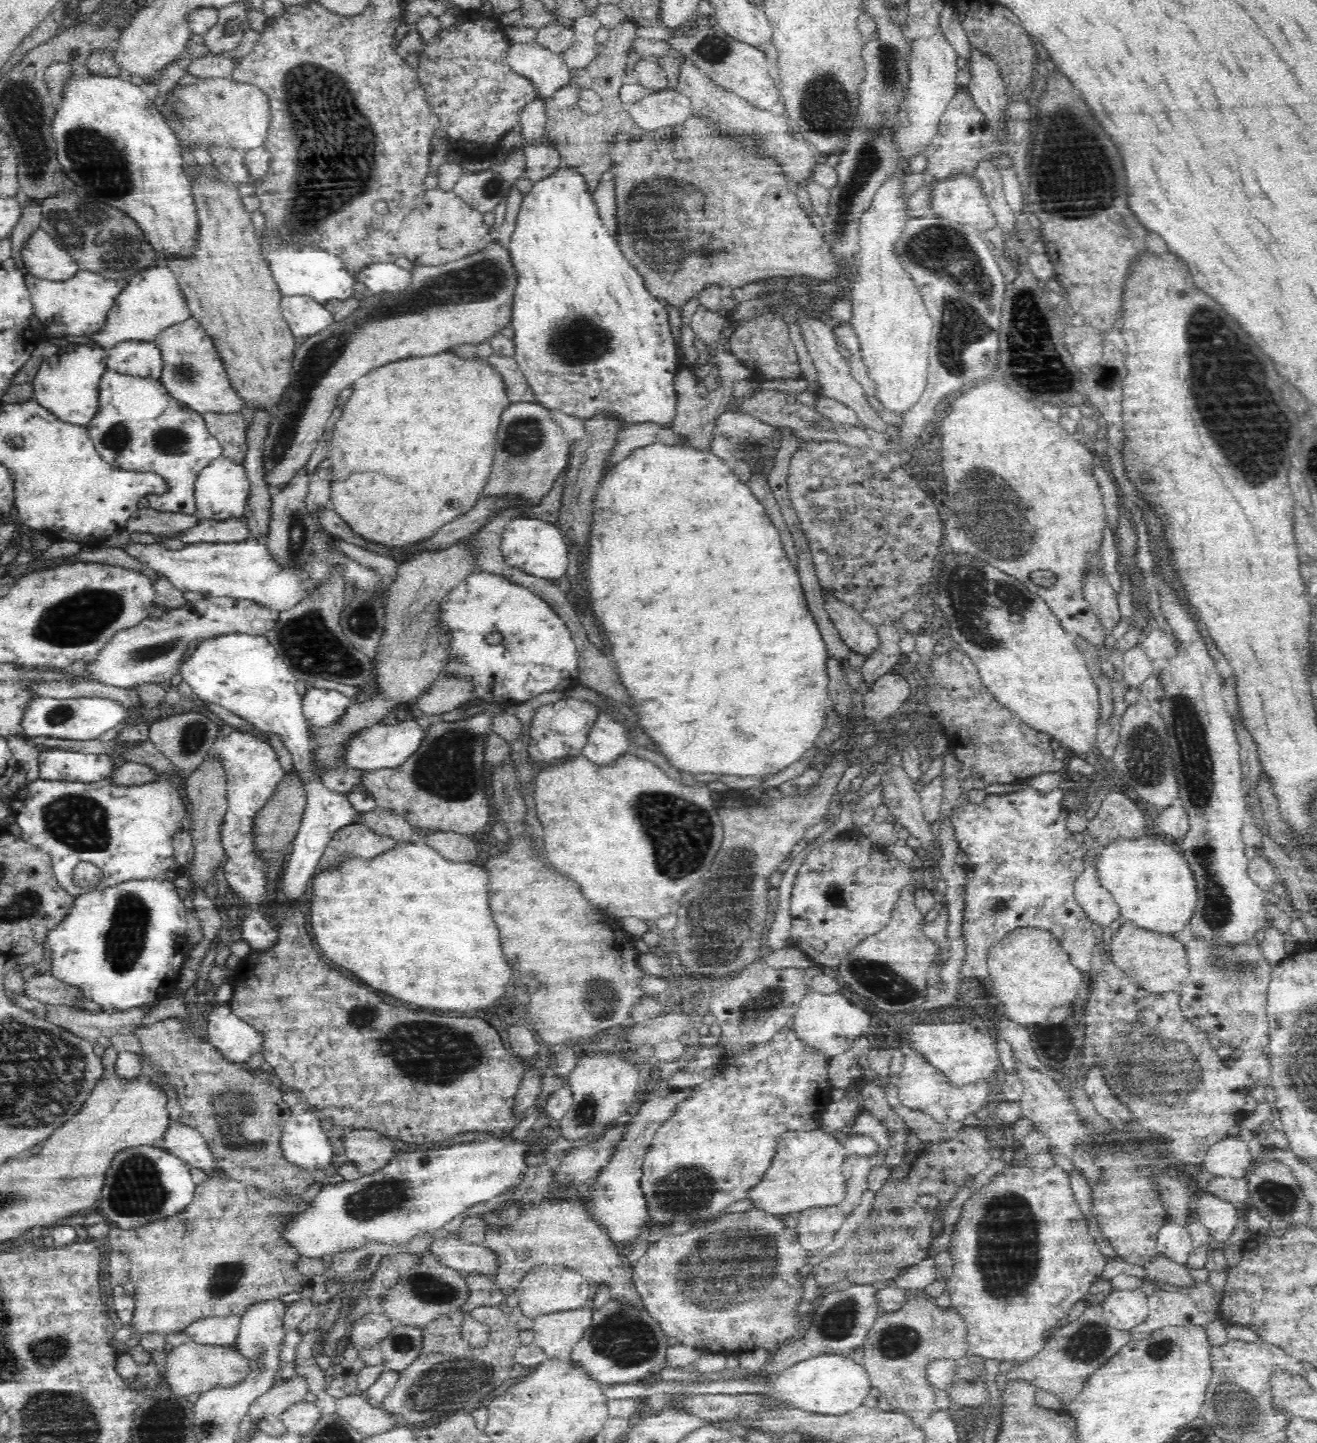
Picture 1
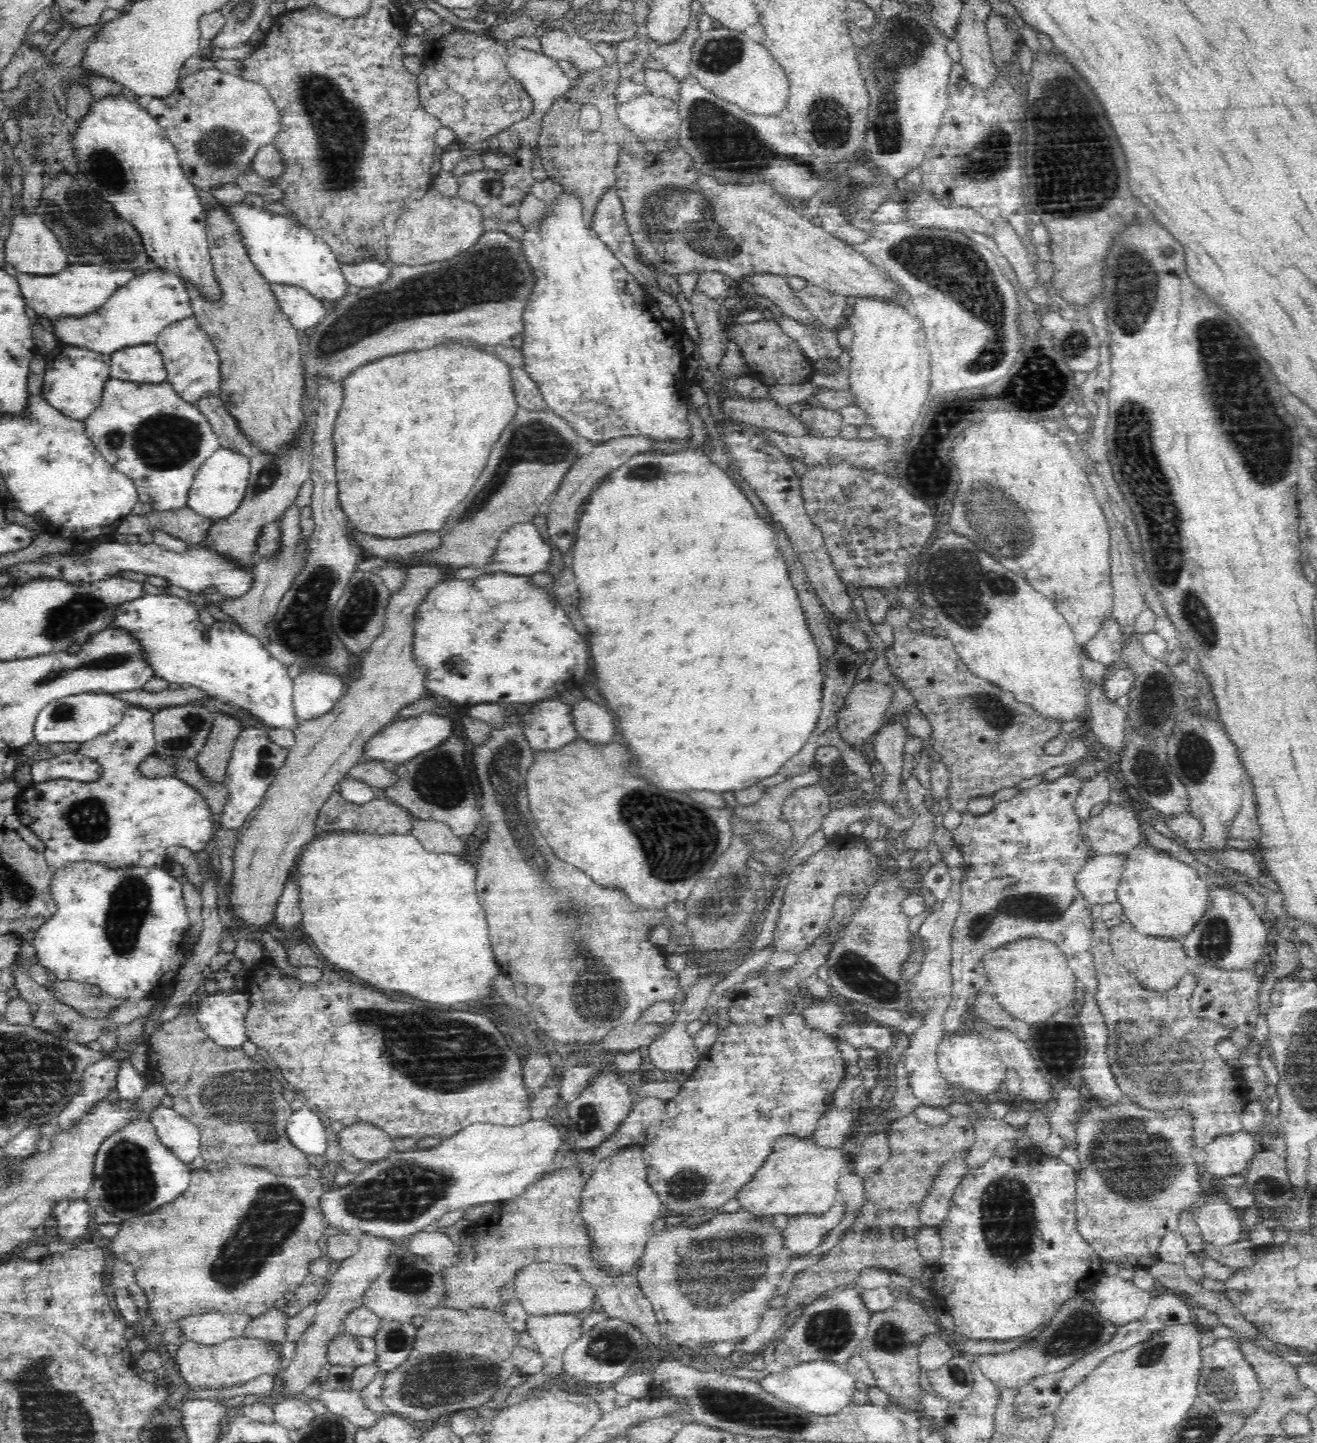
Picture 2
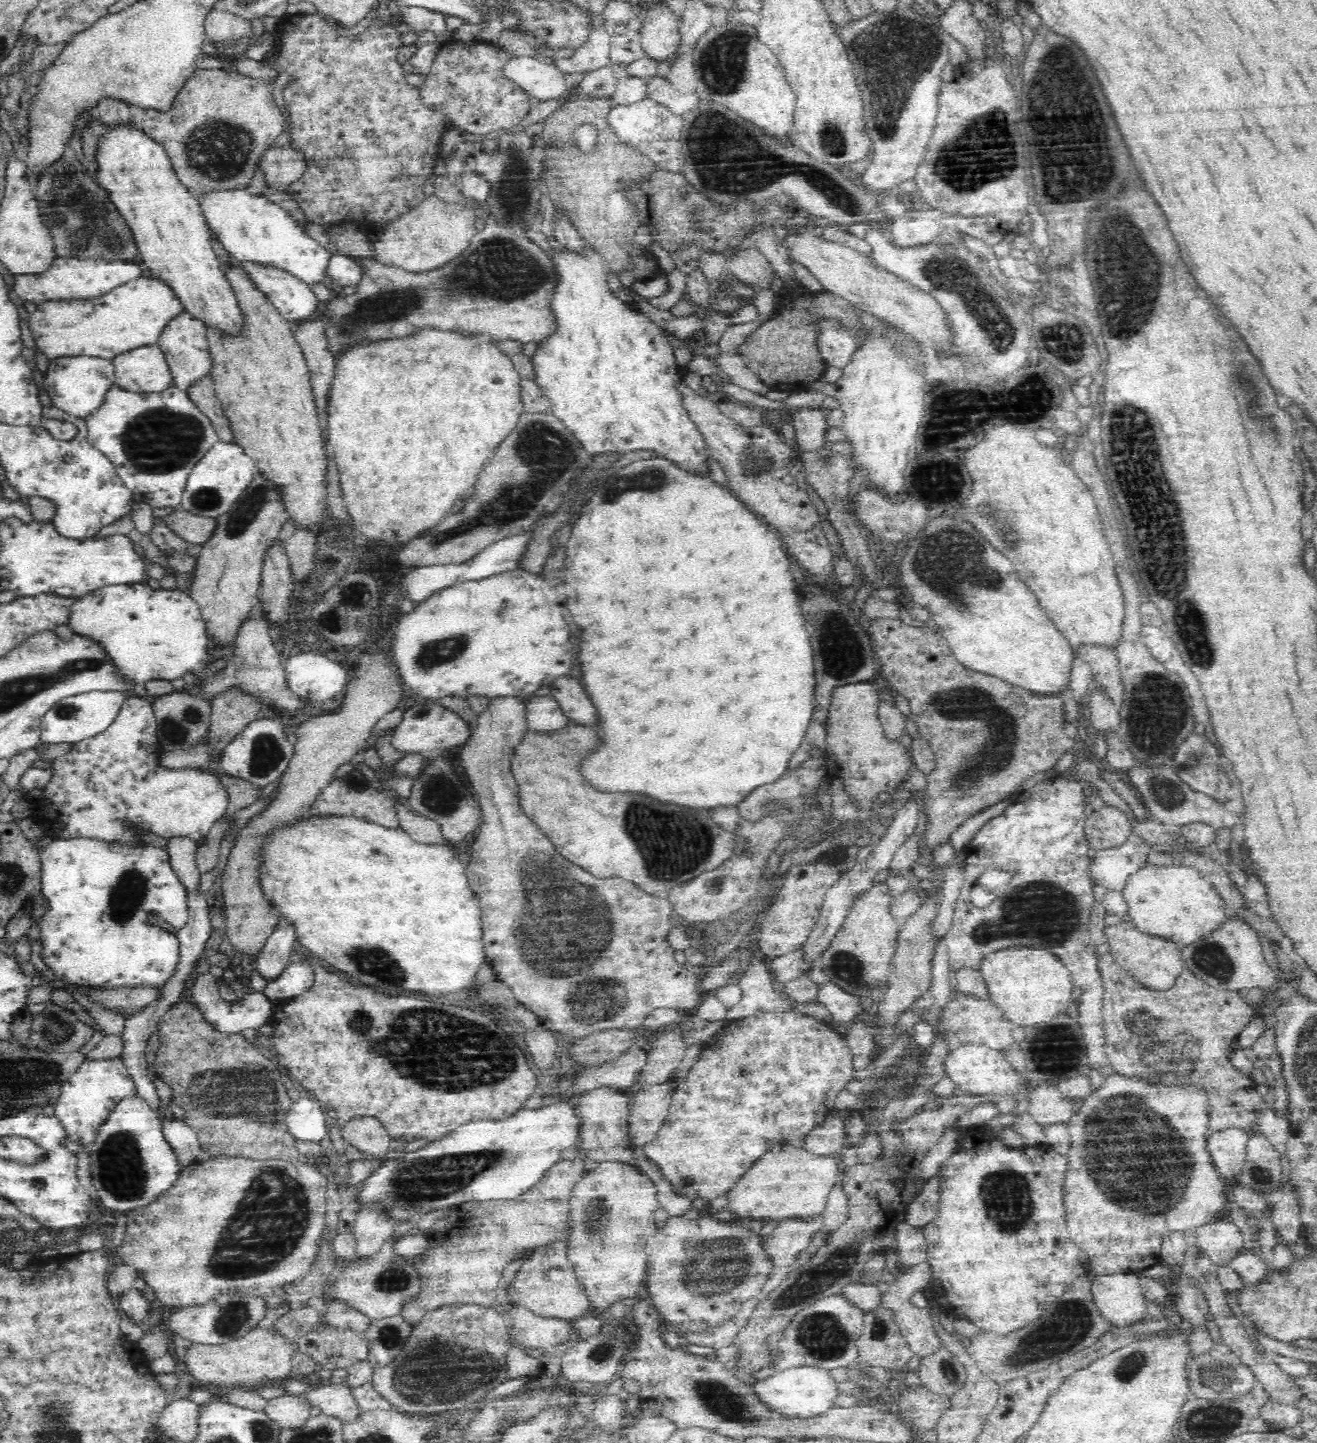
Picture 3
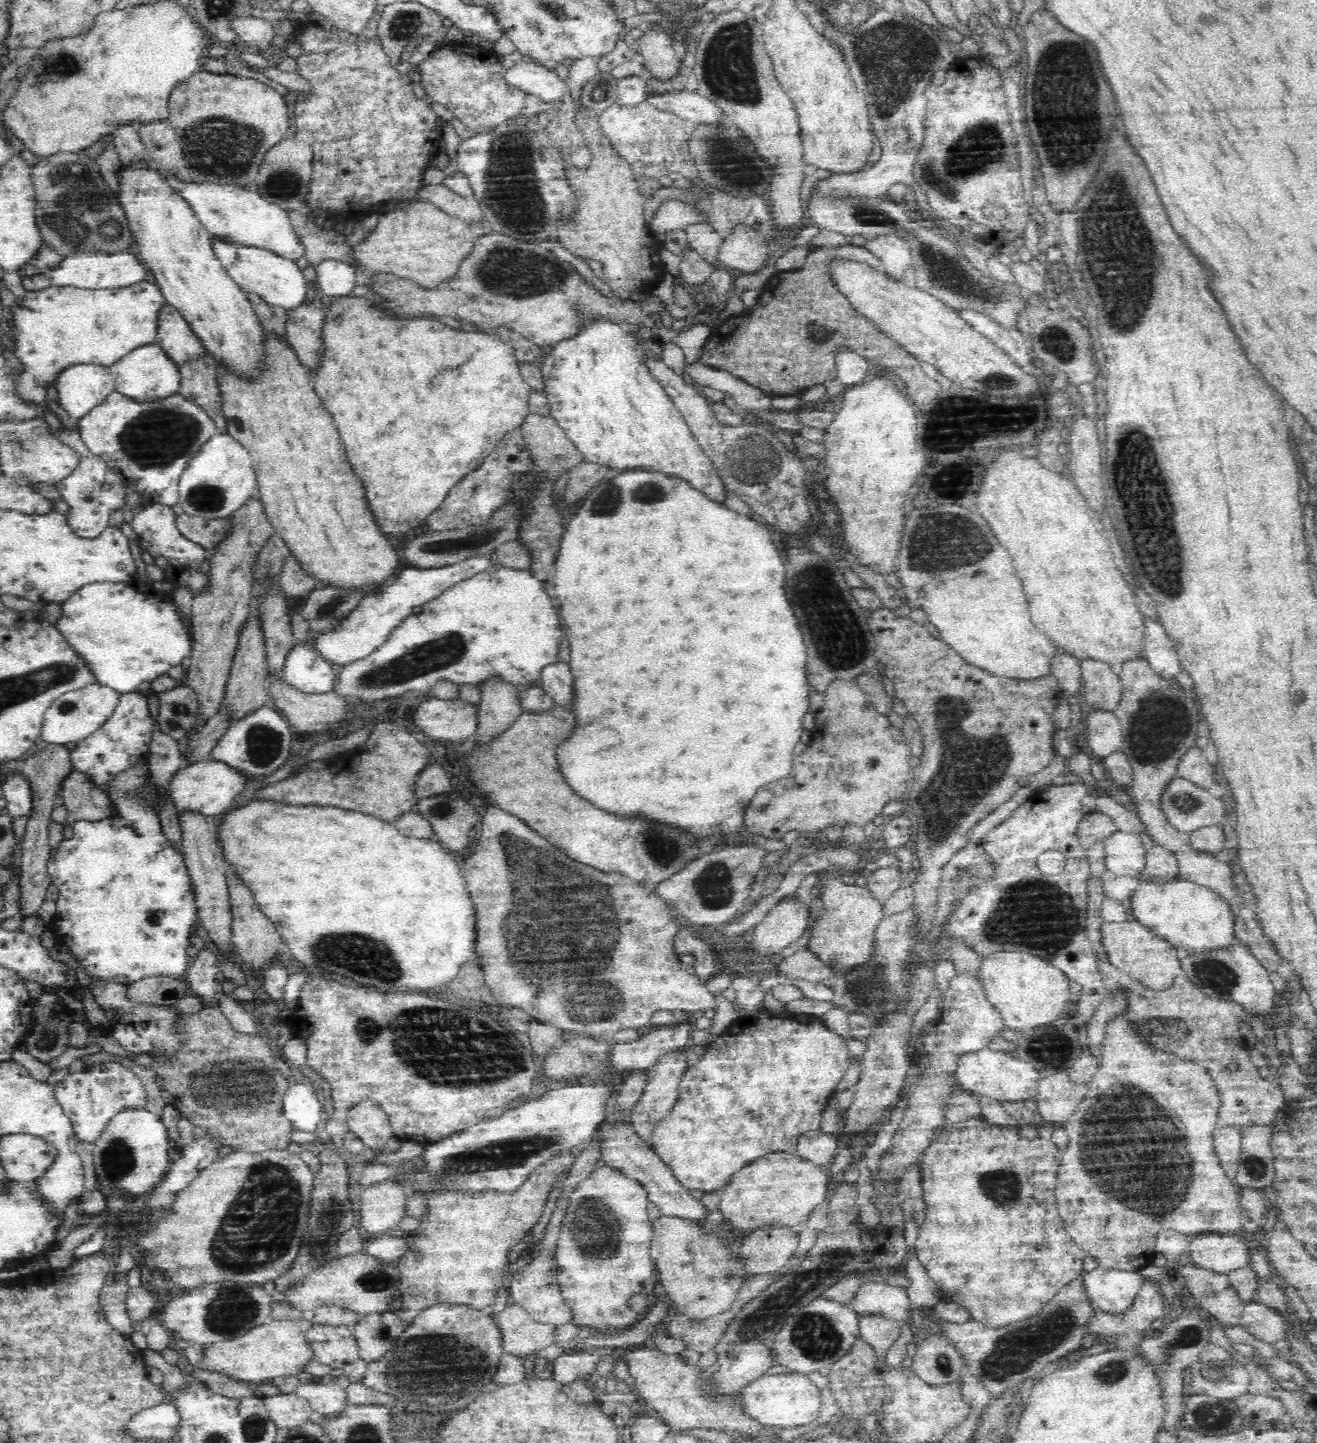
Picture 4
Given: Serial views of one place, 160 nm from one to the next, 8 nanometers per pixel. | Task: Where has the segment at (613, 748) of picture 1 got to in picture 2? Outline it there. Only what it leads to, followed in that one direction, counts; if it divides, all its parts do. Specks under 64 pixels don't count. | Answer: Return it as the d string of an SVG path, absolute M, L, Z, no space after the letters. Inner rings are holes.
M584 697L571 705L571 713L578 736L595 744L608 744L614 740L612 716L604 706Z

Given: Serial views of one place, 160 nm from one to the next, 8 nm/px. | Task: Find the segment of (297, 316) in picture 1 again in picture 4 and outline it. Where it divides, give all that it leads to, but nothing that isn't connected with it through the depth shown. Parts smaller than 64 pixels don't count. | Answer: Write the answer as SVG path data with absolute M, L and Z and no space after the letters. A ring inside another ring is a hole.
M212 237L211 246L218 260L228 272L228 275L242 287L245 292L254 292L263 298L269 305L280 306L285 310L293 309L306 298L308 289L304 275L296 261L290 257L278 255L266 247L246 245L228 241L222 237Z

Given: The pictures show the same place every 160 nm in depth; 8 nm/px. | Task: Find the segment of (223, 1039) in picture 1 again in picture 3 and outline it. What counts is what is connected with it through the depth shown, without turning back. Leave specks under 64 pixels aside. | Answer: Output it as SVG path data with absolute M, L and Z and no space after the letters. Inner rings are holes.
M209 972L206 974L200 974L194 984L192 984L192 1000L198 1005L203 1016L209 1024L212 1024L215 1029L220 1029L222 1032L240 1032L244 1029L255 1029L258 1030L262 1026L271 1025L275 1016L275 1006L272 1001L264 995L262 992L252 992L251 994L245 995L244 999L235 1001L234 999L227 999L220 992L220 982L216 976L212 976ZM235 1002L238 1003L239 1007L234 1009Z

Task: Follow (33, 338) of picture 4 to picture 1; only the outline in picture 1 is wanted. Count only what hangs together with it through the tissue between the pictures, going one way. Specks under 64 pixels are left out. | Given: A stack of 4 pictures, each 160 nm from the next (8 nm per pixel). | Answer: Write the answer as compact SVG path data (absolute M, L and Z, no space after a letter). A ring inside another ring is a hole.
M158 266L158 268L142 270L140 274L136 274L132 280L129 280L128 286L119 292L114 304L107 312L101 329L89 337L94 344L98 344L105 350L127 341L152 342L159 332L190 317L187 300L182 296L182 289L175 275L169 268Z

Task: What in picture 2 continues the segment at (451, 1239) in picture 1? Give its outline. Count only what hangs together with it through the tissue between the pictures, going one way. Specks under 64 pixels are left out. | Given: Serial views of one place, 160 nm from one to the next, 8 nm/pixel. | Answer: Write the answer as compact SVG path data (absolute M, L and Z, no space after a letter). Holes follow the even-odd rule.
M416 1232L409 1236L404 1248L430 1264L452 1264L458 1252L458 1246L454 1246L448 1237L440 1232Z

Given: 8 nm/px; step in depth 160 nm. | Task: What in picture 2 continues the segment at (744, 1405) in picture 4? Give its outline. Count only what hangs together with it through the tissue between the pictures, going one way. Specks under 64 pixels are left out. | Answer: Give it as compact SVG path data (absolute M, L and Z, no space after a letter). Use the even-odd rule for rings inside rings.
M825 1360L805 1362L777 1373L770 1373L759 1383L766 1392L787 1402L790 1406L820 1416L833 1415L853 1404L853 1394L857 1390L856 1379L847 1371L846 1366L838 1366Z

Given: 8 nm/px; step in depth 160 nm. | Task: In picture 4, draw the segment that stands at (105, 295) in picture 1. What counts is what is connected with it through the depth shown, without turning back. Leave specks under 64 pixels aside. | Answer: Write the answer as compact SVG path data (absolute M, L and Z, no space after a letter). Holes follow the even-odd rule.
M102 249L65 256L62 264L46 275L22 277L22 286L26 291L44 288L46 285L74 285L80 288L114 289L126 288L146 280L147 268L142 266L129 249L106 251Z

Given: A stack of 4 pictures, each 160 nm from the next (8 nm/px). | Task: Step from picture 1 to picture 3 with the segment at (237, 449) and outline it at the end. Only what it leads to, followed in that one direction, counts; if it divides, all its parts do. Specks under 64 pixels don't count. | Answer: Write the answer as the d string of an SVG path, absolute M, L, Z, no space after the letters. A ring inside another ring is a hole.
M208 371L205 375L198 377L198 380L190 383L185 391L198 409L212 421L219 439L232 441L233 434L229 420L223 411L222 403L218 400L211 372Z

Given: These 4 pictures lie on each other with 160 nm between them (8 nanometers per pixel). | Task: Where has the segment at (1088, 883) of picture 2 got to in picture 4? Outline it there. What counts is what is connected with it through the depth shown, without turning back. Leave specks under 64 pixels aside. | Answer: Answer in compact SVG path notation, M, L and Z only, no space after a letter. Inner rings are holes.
M1116 831L1103 840L1105 865L1118 876L1134 876L1142 870L1147 840L1138 833Z

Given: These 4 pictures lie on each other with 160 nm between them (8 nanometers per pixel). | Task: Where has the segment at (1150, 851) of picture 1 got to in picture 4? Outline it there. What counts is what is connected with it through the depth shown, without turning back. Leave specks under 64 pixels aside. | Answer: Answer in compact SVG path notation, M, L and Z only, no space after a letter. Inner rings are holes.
M1175 877L1164 884L1140 880L1140 888L1132 892L1129 910L1135 920L1160 936L1164 936L1181 955L1192 957L1217 951L1228 951L1235 938L1235 916L1230 903L1208 887Z

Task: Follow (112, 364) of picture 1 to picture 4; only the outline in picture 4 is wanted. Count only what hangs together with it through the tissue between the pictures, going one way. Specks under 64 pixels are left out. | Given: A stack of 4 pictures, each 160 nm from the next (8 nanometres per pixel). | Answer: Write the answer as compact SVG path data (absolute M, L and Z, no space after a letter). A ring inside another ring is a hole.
M155 342L134 349L113 364L112 372L116 379L115 390L131 398L134 402L153 402L164 400L177 394L181 387L181 372L179 366L169 358L164 349Z

